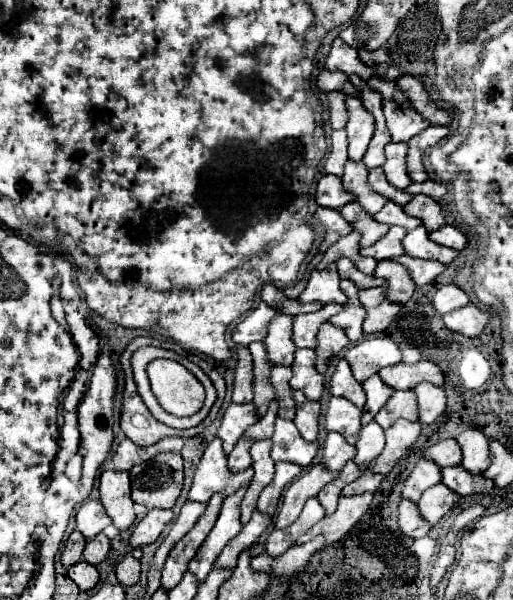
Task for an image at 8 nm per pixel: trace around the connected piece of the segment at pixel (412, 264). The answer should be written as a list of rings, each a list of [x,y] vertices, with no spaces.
[[[407,254],[395,258],[395,262],[403,264],[403,266],[409,270],[409,274],[411,274],[411,278],[413,278],[413,282],[415,282],[417,286],[429,284],[431,280],[435,280],[435,278],[447,268],[447,266],[441,264],[441,262],[435,262],[435,260],[419,260],[419,258],[411,258],[411,256],[407,256]]]

